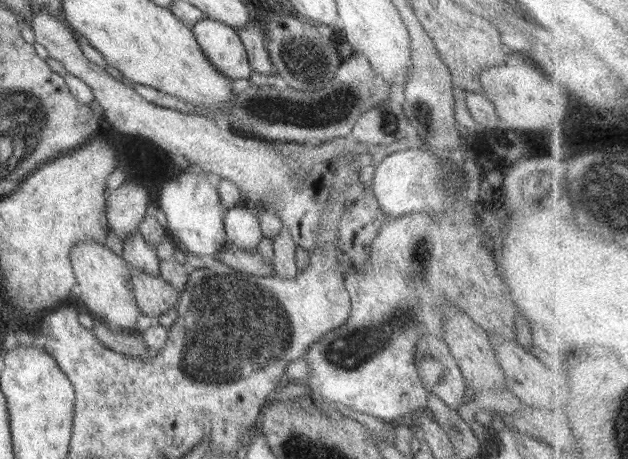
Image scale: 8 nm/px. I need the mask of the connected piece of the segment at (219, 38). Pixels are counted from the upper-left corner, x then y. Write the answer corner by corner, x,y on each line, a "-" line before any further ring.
206,17
192,27
194,38
204,50
208,62
232,81
250,78
253,69
236,30

